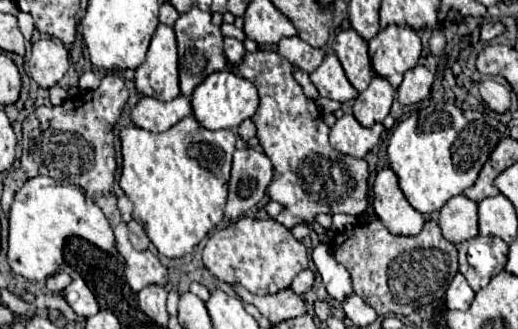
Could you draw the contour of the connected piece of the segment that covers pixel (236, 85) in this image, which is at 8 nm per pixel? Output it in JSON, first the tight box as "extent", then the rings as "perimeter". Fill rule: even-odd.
{"extent":[192,69,258,131],"perimeter":[[[230,69],[212,73],[192,93],[192,115],[202,127],[210,131],[238,127],[244,119],[250,119],[254,115],[256,107],[258,107],[256,87],[244,77],[238,77],[236,73],[232,73]]]}

